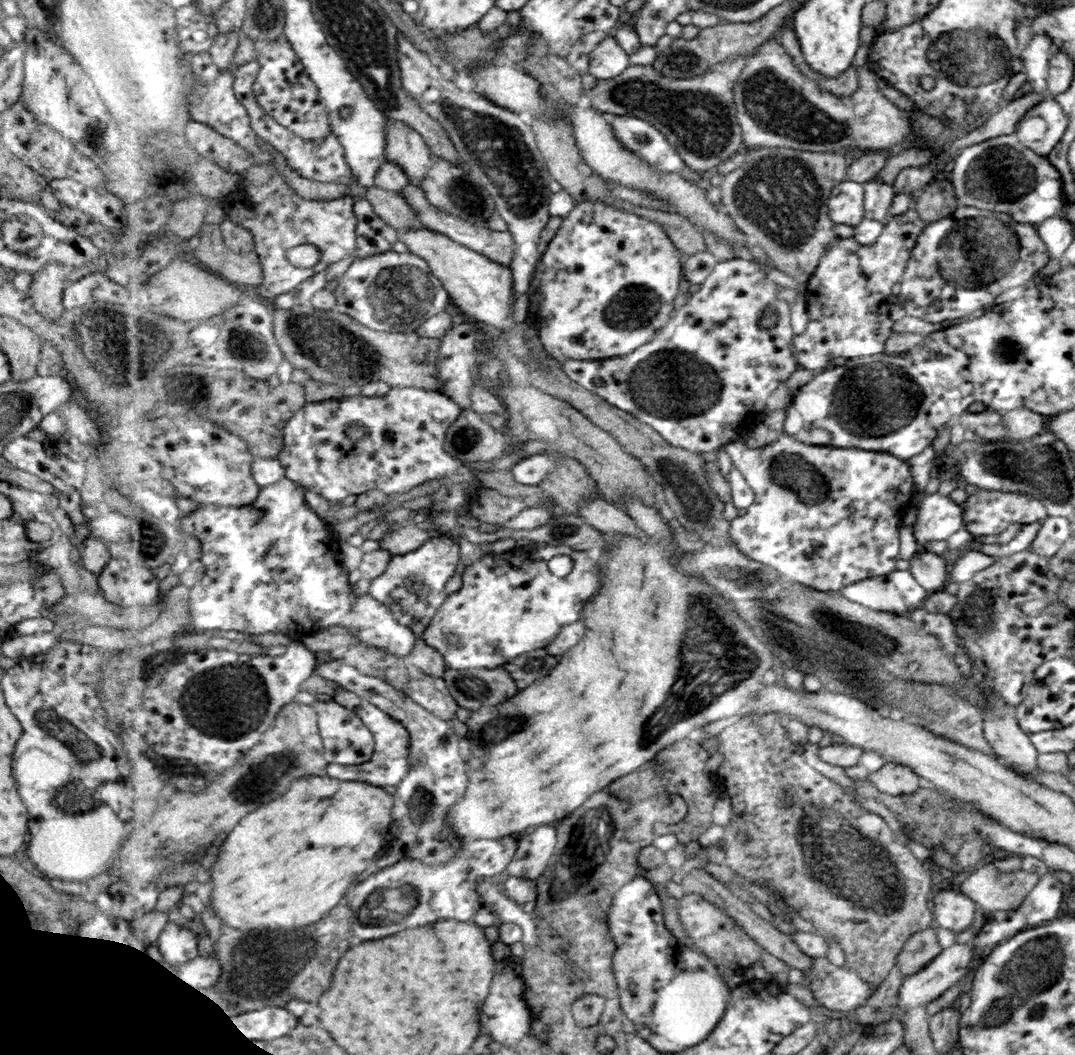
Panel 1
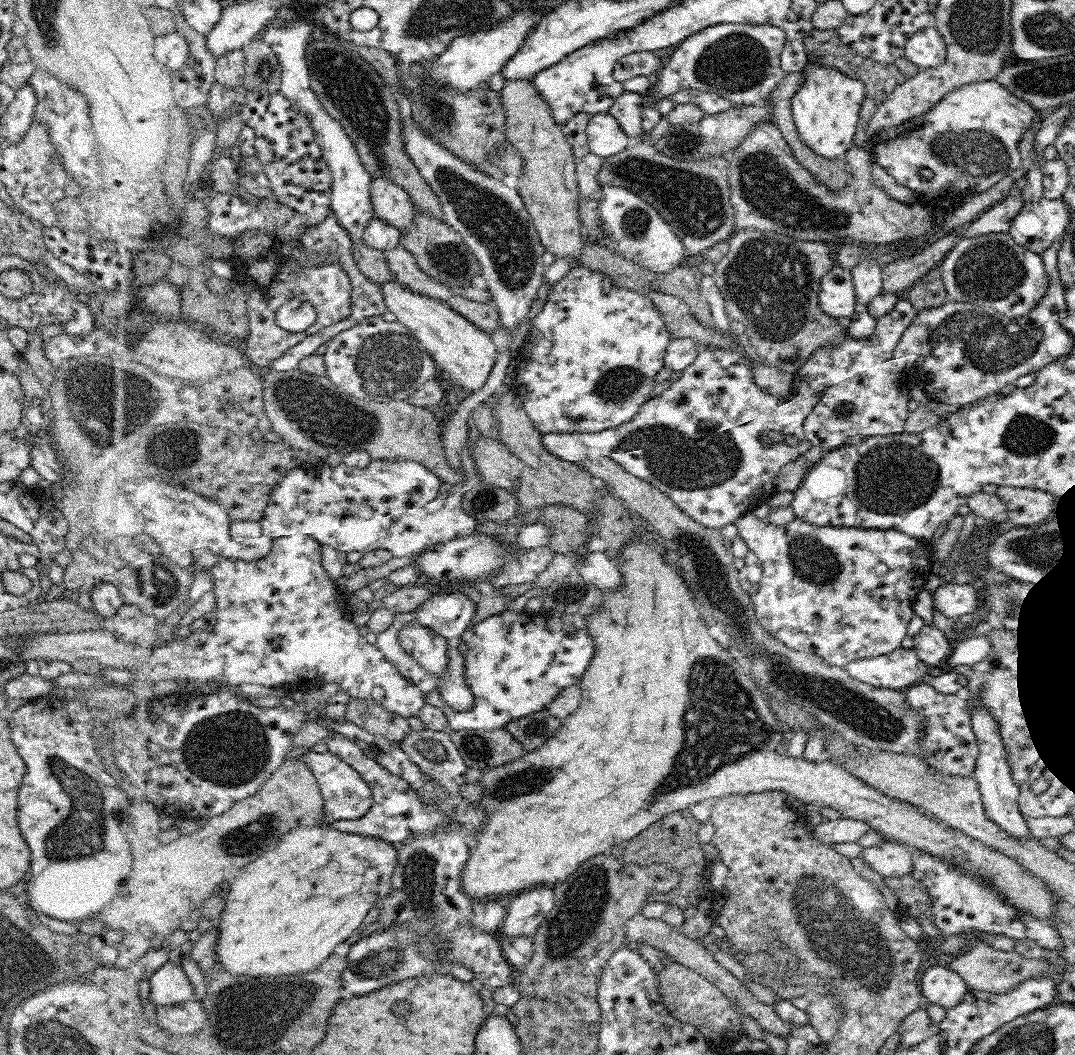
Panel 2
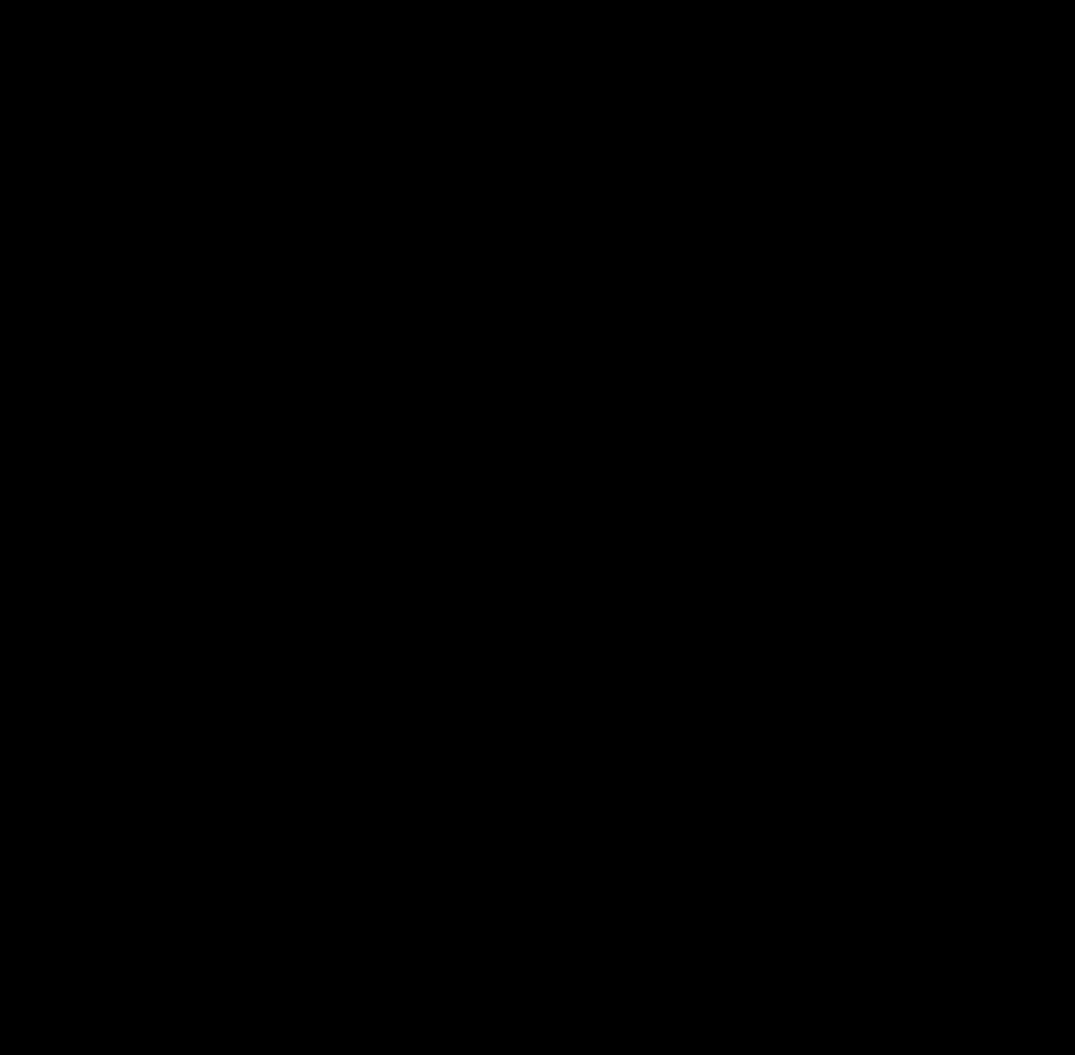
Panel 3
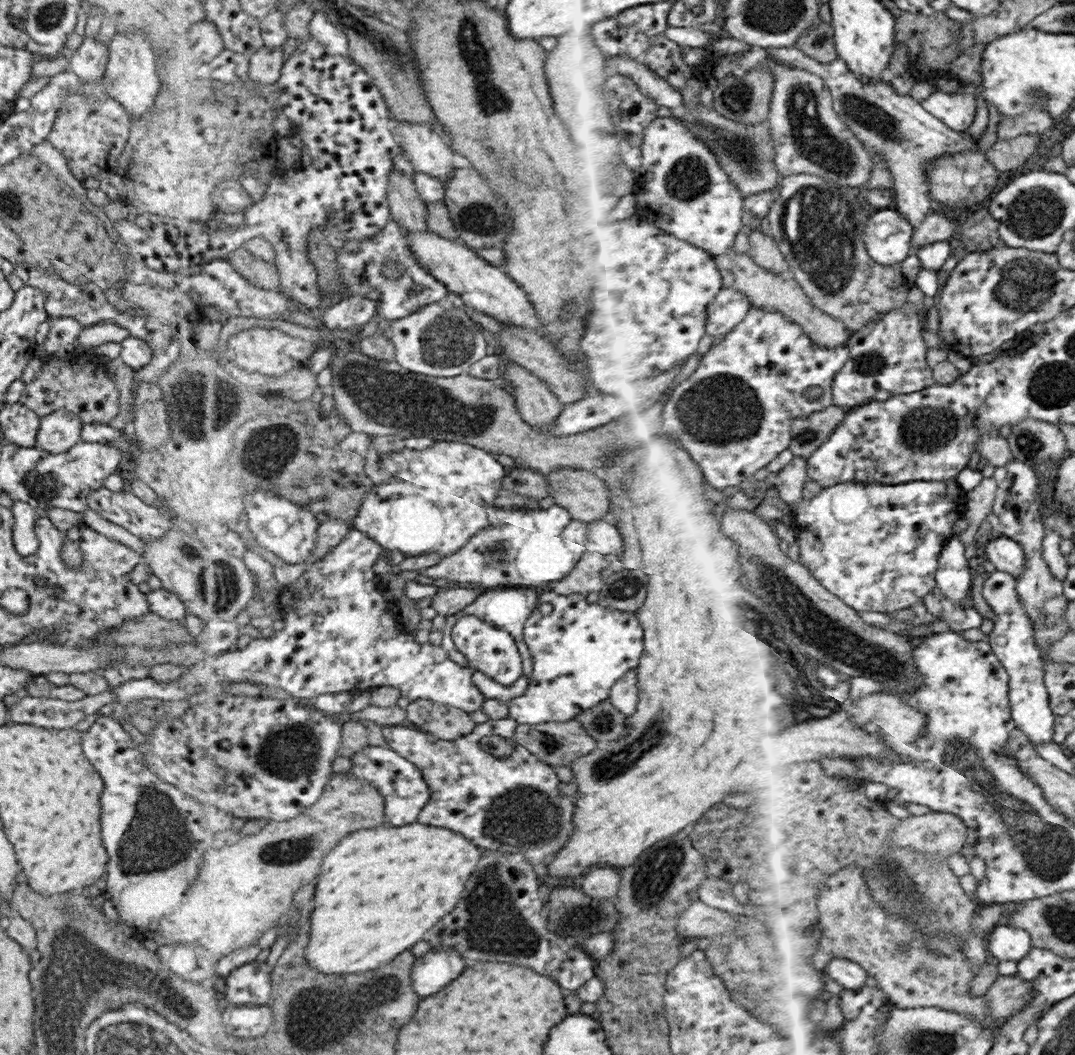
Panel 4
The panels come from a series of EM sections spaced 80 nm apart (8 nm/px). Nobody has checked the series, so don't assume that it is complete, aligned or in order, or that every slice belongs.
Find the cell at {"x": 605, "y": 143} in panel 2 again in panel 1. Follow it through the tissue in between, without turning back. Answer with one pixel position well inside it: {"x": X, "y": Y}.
{"x": 609, "y": 61}

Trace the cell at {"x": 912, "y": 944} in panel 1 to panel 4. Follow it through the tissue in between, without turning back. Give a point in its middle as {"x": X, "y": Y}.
{"x": 1008, "y": 995}

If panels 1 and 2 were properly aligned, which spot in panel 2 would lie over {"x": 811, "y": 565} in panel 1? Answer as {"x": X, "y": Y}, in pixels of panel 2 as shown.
{"x": 820, "y": 641}

